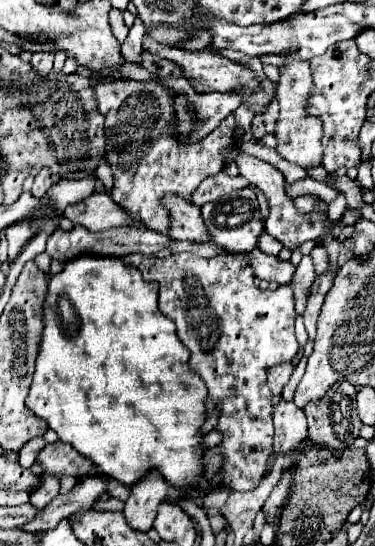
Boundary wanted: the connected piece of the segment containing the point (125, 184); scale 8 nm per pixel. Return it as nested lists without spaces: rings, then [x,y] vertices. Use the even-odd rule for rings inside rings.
[[[98,81],[92,85],[98,101],[98,111],[106,123],[106,153],[104,159],[112,169],[114,187],[112,199],[140,219],[148,229],[168,235],[170,215],[162,205],[166,193],[174,193],[184,201],[192,199],[196,187],[210,175],[224,169],[224,153],[236,143],[236,117],[230,113],[222,123],[204,139],[188,143],[174,131],[174,97],[176,93],[162,83],[124,81]]]

